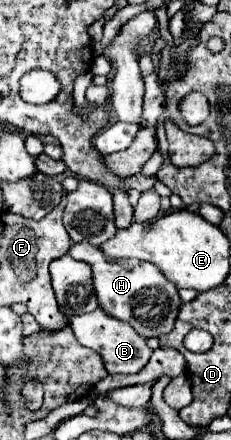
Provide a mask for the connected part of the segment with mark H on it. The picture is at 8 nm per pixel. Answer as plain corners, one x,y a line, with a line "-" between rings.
79,242
73,244
69,254
75,260
83,260
91,266
91,282
97,292
97,300
103,312
109,316
123,320
133,326
133,330
145,338
151,336
161,336
173,330
173,322
177,318
181,300
177,294
177,288
173,282
169,282
157,266
151,262
141,262
141,260
115,260
107,258
97,246
89,242

